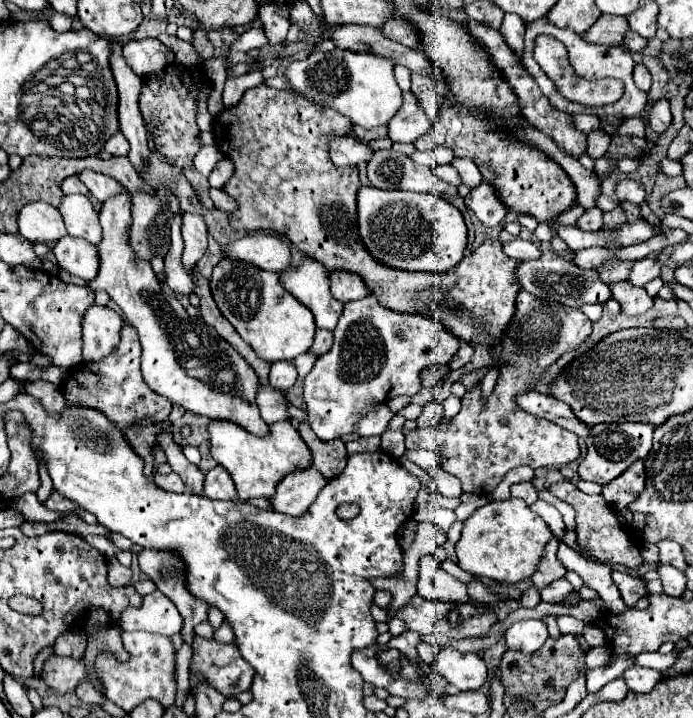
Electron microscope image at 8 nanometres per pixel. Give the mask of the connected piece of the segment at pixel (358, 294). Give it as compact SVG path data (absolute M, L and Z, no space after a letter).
M334 271L330 273L330 281L332 281L332 295L334 299L348 303L348 301L356 301L368 295L368 289L364 287L364 281L356 275L356 273L348 273L348 271Z

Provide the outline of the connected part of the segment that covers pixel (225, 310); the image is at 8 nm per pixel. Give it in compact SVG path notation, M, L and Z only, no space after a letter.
M222 259L210 277L214 301L222 315L236 327L240 337L252 345L256 355L268 363L292 361L296 355L306 353L314 343L314 317L298 299L294 299L278 281L278 273L262 271L242 261Z

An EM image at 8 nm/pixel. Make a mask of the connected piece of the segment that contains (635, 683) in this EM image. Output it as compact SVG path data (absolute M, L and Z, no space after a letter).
M634 665L624 671L624 679L626 679L628 689L632 689L636 693L648 693L662 679L662 675L660 675L660 671Z

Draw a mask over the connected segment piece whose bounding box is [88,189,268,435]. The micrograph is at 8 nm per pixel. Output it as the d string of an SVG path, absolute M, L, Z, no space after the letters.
M124 189L122 195L114 195L114 199L102 201L100 209L100 225L104 229L104 239L98 245L100 251L100 273L96 279L88 281L88 287L92 291L106 291L124 311L128 325L132 325L138 331L140 343L142 343L142 375L148 387L160 395L164 395L168 401L182 405L184 409L192 413L206 415L208 419L228 419L238 425L242 425L246 431L254 435L266 435L268 423L260 417L258 405L256 405L256 387L258 377L250 369L250 365L244 361L244 357L230 347L212 327L206 327L200 317L190 317L176 293L166 285L158 283L156 273L152 271L150 263L142 263L134 257L134 251L128 247L128 235L130 235L130 193Z

